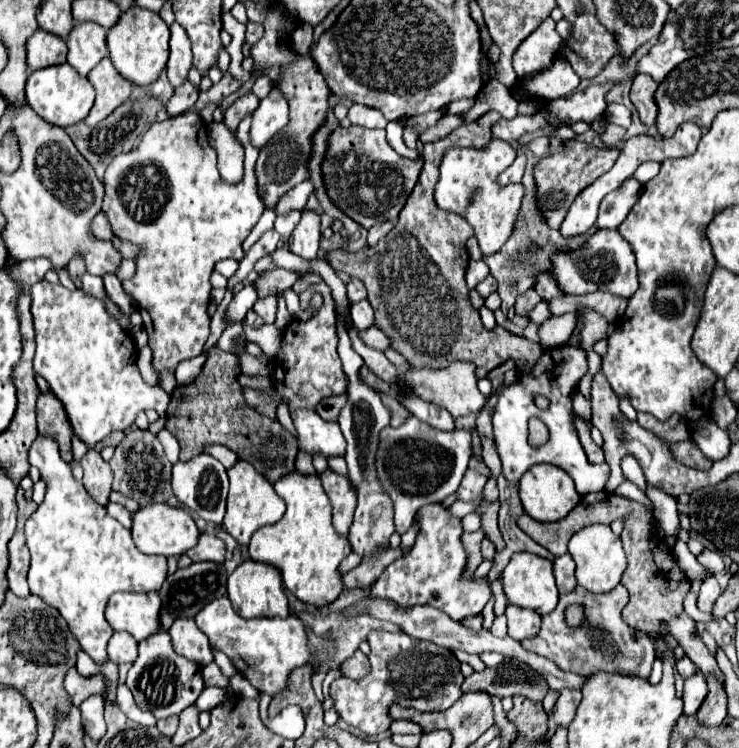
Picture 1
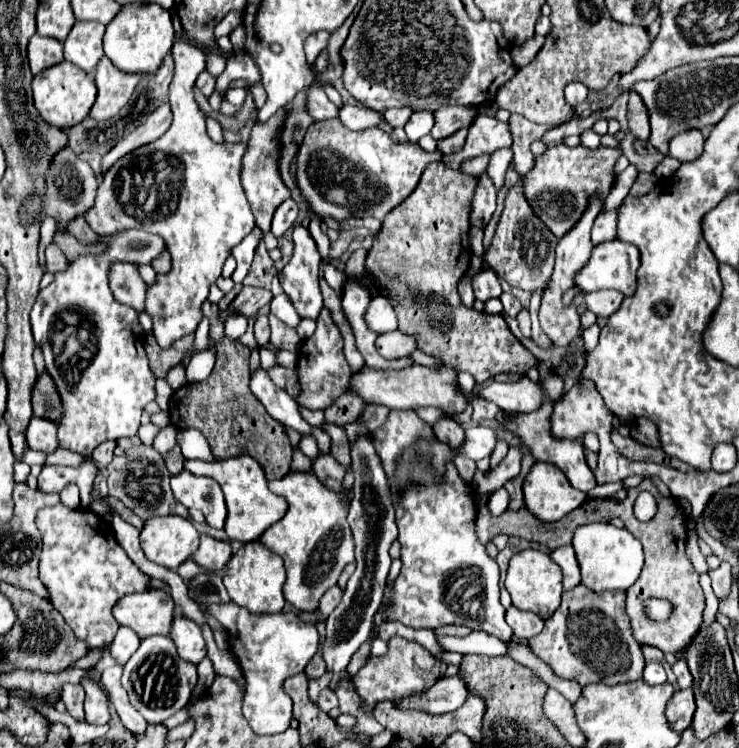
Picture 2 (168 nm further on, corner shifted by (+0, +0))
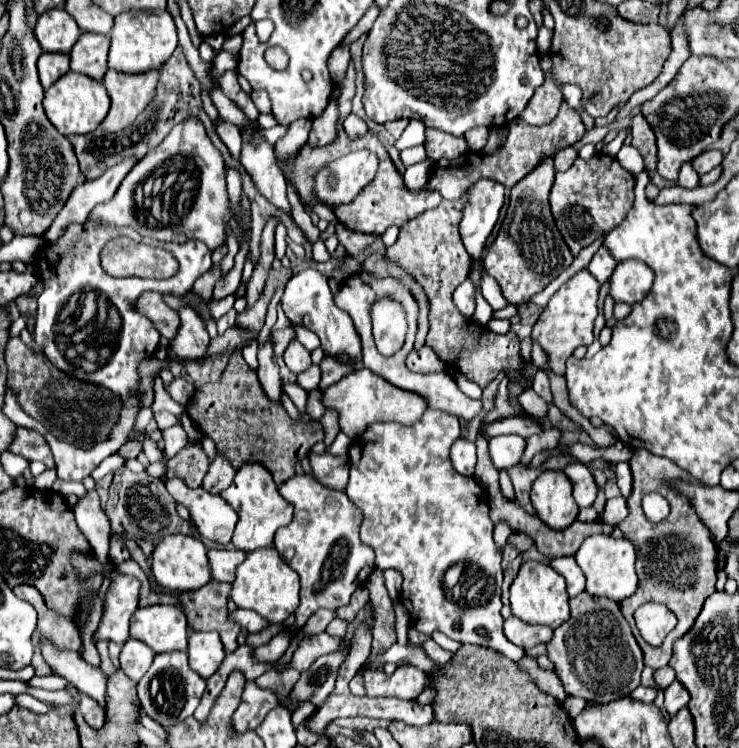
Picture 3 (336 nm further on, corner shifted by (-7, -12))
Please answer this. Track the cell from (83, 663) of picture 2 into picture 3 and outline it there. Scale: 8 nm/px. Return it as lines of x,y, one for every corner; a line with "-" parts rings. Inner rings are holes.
51,674
51,676
33,676
29,684
37,688
45,688
45,690
61,690
69,686
69,680
65,680
63,676

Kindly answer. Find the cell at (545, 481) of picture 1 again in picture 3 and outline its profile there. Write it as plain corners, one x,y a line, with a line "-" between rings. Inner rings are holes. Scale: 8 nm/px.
545,470
533,482
531,504
537,516
553,530
565,530
579,513
579,506
571,496
571,482
561,470

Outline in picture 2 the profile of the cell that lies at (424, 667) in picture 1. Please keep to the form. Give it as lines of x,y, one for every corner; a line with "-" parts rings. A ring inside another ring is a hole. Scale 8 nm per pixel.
394,636
388,640
386,656
370,656
368,662
360,668
360,672
352,678
352,682
356,684
356,692
364,698
366,710
372,710
372,706
380,700
394,700
414,692
428,690
434,682
438,682
438,678
442,678
444,670
446,664
440,664
420,644

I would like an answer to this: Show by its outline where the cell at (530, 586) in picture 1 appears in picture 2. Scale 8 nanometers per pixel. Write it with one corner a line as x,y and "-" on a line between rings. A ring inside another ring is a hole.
522,550
516,552
510,558
510,566
508,566
508,574
506,574
506,590
512,596
512,604
520,610
528,610
538,614
540,618
548,618
554,614
554,610
558,610
560,606
560,594
562,594
562,572
560,566
556,562
552,562
552,558
540,550

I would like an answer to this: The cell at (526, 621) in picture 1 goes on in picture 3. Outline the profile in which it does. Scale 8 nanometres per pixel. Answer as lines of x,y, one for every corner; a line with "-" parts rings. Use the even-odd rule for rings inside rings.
511,616
509,620
505,620
505,636
521,646
523,650
529,650
537,644
545,644
551,640
553,636
553,630
549,626
533,626
533,624
527,624
515,616

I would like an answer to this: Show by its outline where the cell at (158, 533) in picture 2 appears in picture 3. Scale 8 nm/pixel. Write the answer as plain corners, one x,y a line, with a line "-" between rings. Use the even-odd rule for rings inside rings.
185,534
165,536
155,546
155,550
151,554
151,568
153,568
155,580
161,586
165,586
167,590
179,590
179,592
197,590
211,580
211,570
209,570
209,562
207,562
207,548
195,536
185,536

